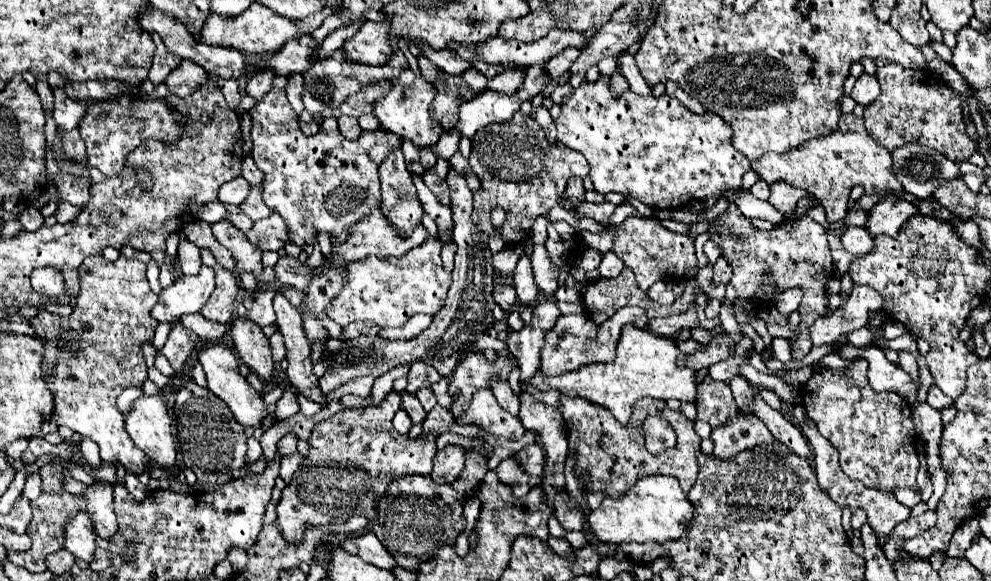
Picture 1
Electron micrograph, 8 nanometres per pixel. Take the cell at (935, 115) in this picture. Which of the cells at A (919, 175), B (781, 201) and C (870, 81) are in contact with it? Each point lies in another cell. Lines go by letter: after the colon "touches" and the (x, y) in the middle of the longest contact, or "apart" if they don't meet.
A: touches (927, 146)
B: apart
C: touches (879, 88)

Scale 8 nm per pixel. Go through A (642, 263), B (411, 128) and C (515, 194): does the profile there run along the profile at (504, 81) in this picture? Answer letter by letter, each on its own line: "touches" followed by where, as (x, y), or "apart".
A: apart
B: apart
C: apart

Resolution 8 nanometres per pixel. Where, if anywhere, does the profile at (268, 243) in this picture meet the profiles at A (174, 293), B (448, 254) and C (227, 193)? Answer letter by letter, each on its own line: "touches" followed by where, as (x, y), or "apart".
A: apart
B: apart
C: apart

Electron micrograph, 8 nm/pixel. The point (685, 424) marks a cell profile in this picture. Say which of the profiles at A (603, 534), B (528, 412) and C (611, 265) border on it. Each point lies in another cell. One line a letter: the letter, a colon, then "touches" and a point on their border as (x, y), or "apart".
A: touches (636, 482)
B: touches (567, 429)
C: apart

